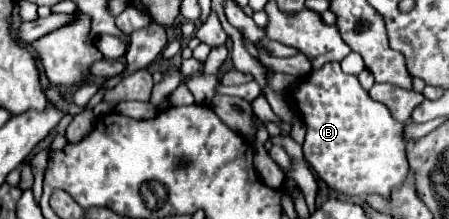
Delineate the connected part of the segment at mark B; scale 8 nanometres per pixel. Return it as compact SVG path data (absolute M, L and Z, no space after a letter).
M340 63L312 69L288 91L288 99L306 125L304 157L328 187L356 197L380 195L384 199L408 179L406 123L392 117L388 107L374 101L356 75L346 75Z

